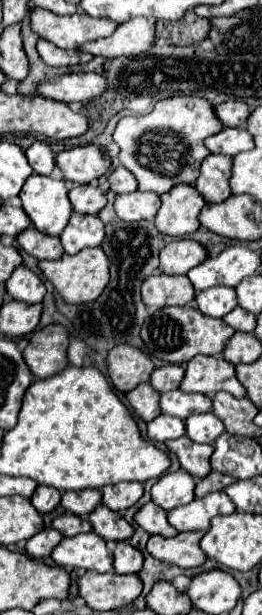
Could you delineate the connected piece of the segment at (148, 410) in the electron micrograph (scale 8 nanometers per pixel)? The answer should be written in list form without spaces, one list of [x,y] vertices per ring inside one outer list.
[[[145,382],[145,384],[139,384],[135,390],[131,390],[127,394],[127,400],[139,418],[143,418],[145,422],[151,422],[153,418],[157,418],[161,414],[159,396],[161,394],[157,394],[153,390],[153,386],[149,382]]]

